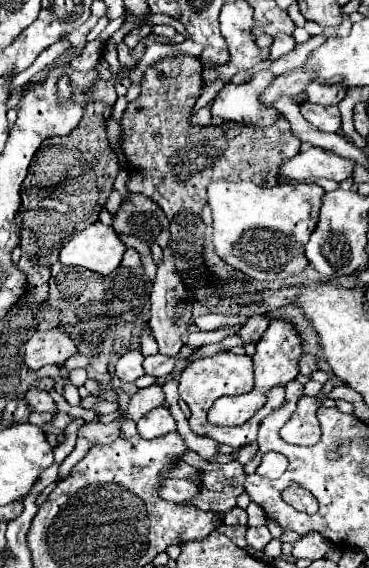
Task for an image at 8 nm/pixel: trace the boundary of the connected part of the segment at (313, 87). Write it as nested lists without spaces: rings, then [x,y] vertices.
[[[310,83],[306,87],[306,95],[308,95],[308,101],[310,103],[318,103],[318,105],[338,105],[342,101],[342,97],[346,95],[346,89],[344,87],[338,87],[338,85],[322,85],[322,83]]]

